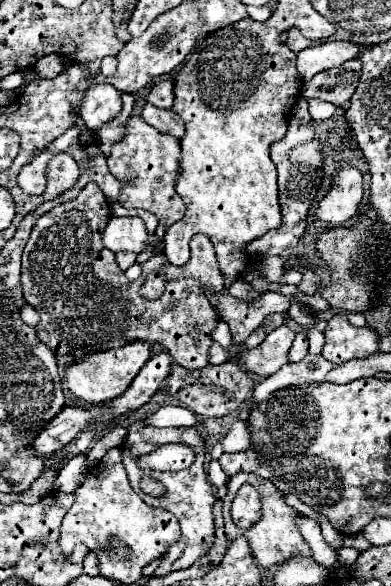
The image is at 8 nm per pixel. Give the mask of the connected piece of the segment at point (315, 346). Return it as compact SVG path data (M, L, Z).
M310 327L308 331L308 341L310 341L310 353L320 353L322 351L322 345L324 345L324 333L320 333L320 337L316 337L316 329Z

